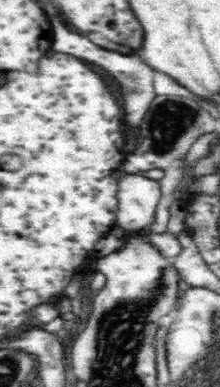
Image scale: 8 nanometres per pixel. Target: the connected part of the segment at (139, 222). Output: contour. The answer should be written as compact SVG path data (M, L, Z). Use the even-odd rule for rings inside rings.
M126 174L118 184L118 226L125 234L148 233L155 221L160 183L146 176Z

